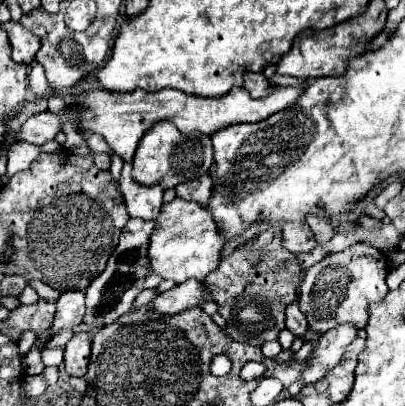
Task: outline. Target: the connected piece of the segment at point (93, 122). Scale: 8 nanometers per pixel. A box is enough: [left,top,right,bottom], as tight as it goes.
[70,87,304,163]

